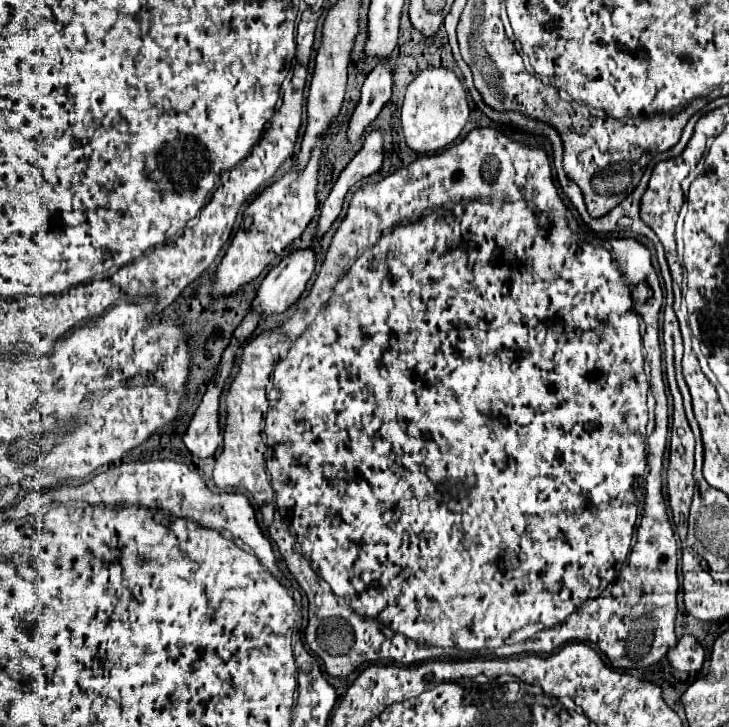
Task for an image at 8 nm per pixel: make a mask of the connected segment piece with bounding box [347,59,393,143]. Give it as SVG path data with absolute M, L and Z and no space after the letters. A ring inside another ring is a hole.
M379 59L375 69L367 75L365 85L361 89L361 99L351 115L347 137L349 143L355 143L363 131L377 119L383 105L391 97L393 87L393 65L389 59Z

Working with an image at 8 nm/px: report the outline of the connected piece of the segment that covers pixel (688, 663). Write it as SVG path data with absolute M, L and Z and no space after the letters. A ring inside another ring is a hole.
M683 635L673 651L667 653L669 663L683 673L697 673L703 665L705 651L693 635Z

